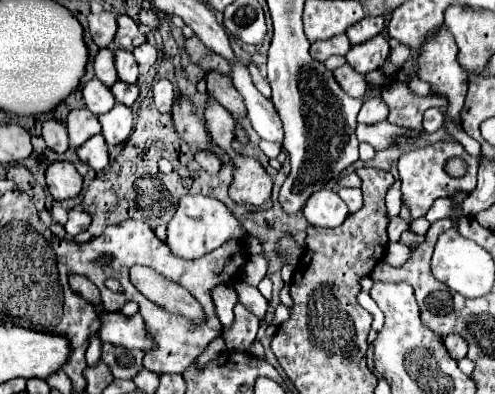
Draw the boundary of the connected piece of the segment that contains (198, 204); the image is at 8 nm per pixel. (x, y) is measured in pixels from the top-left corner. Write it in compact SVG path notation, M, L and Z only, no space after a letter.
M188 194L182 198L174 218L168 224L166 244L170 246L174 256L182 260L196 260L222 246L228 238L244 238L244 234L246 230L220 200L204 194Z

